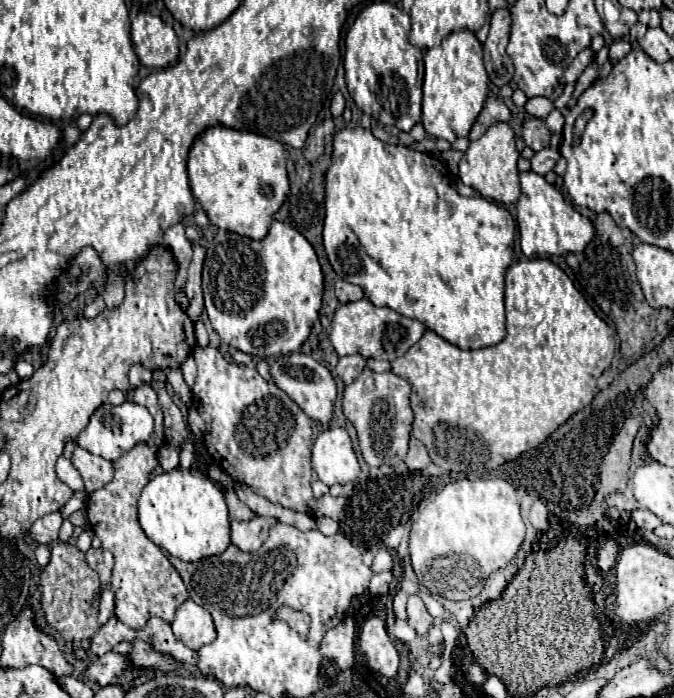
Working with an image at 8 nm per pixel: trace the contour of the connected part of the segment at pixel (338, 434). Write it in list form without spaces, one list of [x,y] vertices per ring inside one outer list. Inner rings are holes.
[[[330,426],[318,434],[312,446],[312,468],[328,484],[346,484],[360,474],[350,436],[340,426]]]

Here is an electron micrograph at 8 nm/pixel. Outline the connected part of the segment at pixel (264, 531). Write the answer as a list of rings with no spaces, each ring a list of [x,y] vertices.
[[[256,516],[248,522],[232,520],[230,522],[232,544],[242,552],[256,552],[256,548],[260,548],[262,542],[266,540],[270,526],[274,524],[276,524],[274,518],[262,518],[262,516]]]

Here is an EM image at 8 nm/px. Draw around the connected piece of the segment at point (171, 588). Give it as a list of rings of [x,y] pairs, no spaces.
[[[146,444],[134,446],[122,458],[114,460],[114,480],[104,488],[92,492],[86,504],[94,534],[102,540],[102,548],[114,554],[114,618],[134,630],[144,628],[152,616],[160,616],[162,620],[172,622],[176,608],[188,598],[188,590],[176,568],[168,562],[166,554],[162,554],[162,550],[148,540],[138,524],[138,498],[156,466],[156,448],[150,448]]]

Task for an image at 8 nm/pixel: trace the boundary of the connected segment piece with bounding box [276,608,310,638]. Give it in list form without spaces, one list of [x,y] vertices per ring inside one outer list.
[[[280,608],[280,610],[276,612],[276,616],[282,618],[282,620],[286,620],[302,638],[306,638],[309,630],[310,618],[306,616],[304,612],[296,612],[296,610],[290,610],[290,608]]]

